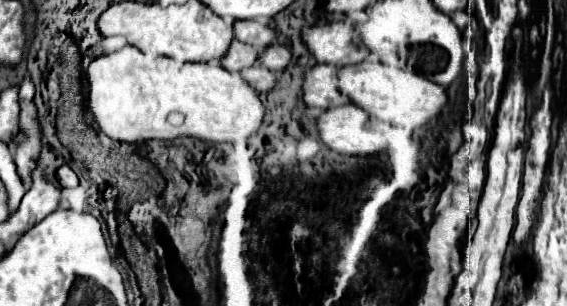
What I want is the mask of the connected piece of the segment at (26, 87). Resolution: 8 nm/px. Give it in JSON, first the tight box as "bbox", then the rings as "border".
{"bbox":[19,74,35,101],"border":[[[27,74],[20,86],[19,90],[19,100],[20,101],[30,101],[35,95],[35,87],[30,79],[30,75]]]}

